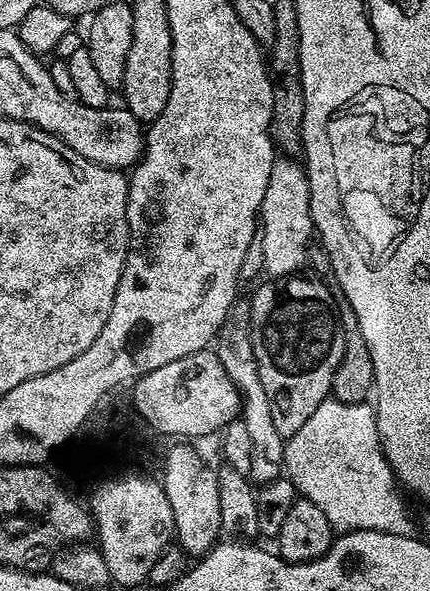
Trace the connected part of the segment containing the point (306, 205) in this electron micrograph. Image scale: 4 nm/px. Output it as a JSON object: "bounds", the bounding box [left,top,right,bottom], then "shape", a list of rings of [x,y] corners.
{"bounds":[257,158,315,277],"shape":[[[276,158],[273,169],[269,172],[269,185],[265,189],[265,198],[261,200],[261,209],[257,220],[257,255],[263,258],[267,271],[271,277],[290,277],[300,270],[302,263],[306,264],[309,259],[309,246],[315,235],[315,222],[311,216],[311,190],[307,180],[306,170],[299,167],[294,158]]]}

